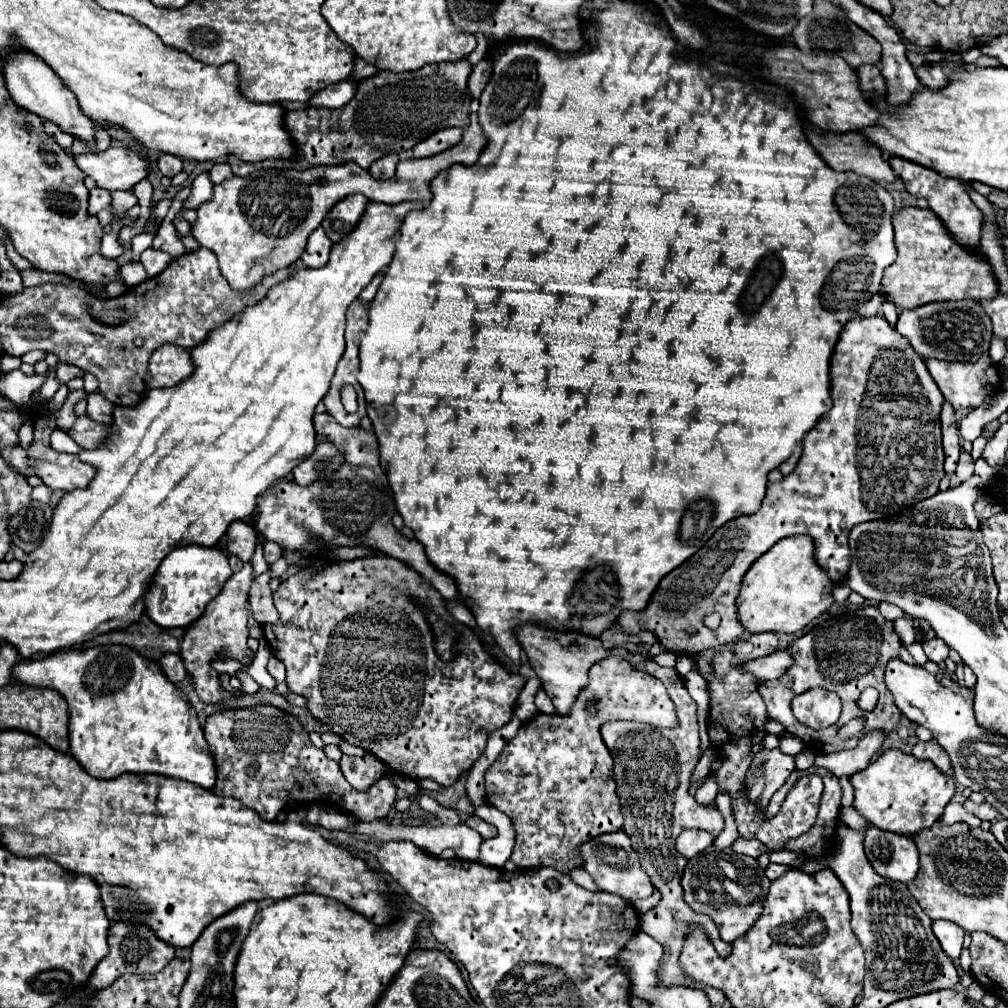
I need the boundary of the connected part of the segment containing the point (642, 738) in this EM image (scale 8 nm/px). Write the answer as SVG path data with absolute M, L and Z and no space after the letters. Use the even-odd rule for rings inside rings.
M629 652L625 658L637 668L649 672L651 676L661 678L665 682L669 698L675 700L675 710L679 710L679 724L673 728L649 728L649 724L635 724L635 722L609 722L601 728L601 736L613 756L613 780L617 782L621 812L625 816L623 830L633 842L633 848L641 858L643 870L647 872L653 886L663 896L653 910L641 916L641 930L647 932L657 942L661 942L665 948L659 968L659 984L693 986L687 976L681 976L683 972L679 966L679 957L683 950L683 940L687 938L693 924L697 924L697 918L701 918L701 928L705 930L709 942L715 946L719 956L729 956L731 944L719 938L719 930L713 924L713 920L687 908L681 888L681 876L687 858L675 850L675 838L685 828L699 828L717 836L723 830L723 816L715 804L699 806L695 798L689 794L689 778L693 774L695 764L699 762L699 746L701 746L695 700L689 696L681 680L669 682L669 678L679 678L675 668L663 668L643 654Z

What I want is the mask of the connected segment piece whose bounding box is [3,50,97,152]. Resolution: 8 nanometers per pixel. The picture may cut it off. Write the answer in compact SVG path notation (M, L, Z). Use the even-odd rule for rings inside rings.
M21 50L7 54L3 62L5 62L3 76L5 76L7 90L19 108L23 108L27 112L35 112L41 120L49 120L49 122L57 124L63 132L69 132L71 136L75 136L81 142L87 142L91 146L91 152L97 152L93 122L79 110L73 92L61 80L57 80L55 72L47 64L41 64L41 60L37 56L29 56L29 52L21 52Z

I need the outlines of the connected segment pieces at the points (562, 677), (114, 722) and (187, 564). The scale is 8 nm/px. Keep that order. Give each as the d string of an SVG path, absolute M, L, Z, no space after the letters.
M525 624L517 632L517 638L519 638L519 644L525 650L535 674L541 678L543 690L553 700L555 710L561 716L569 716L571 704L577 700L579 692L589 684L587 672L591 668L591 636L585 636L579 632L577 634L569 632L569 636L561 638L561 634L567 634L567 632L545 630L545 628L539 628L533 624Z
M95 646L89 650L59 650L39 660L21 660L13 668L13 676L29 686L45 686L57 690L69 704L69 742L71 756L79 760L81 768L93 778L117 778L125 772L131 774L165 774L181 778L211 790L217 772L209 746L203 740L203 730L197 712L187 702L185 694L165 678L155 660L139 656L129 646Z
M179 546L175 550L171 550L165 560L161 562L153 586L149 588L149 592L145 594L145 612L147 616L161 628L187 628L189 624L193 624L197 618L201 618L201 614L205 612L205 606L223 590L223 584L229 580L231 576L231 568L229 568L229 560L227 554L221 552L219 548L201 548L201 546Z

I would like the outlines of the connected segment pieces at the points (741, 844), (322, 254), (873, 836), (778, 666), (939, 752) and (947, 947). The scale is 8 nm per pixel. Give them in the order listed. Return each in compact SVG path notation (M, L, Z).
M737 838L735 842L733 842L733 846L731 846L735 852L741 852L741 854L749 854L749 856L753 856L753 858L759 858L761 854L769 854L771 850L765 846L765 844L761 844L759 840L743 840L743 838Z
M317 228L309 234L307 240L307 250L301 256L301 260L309 266L309 268L321 268L327 260L329 260L329 250L331 250L333 242L325 236L323 228Z
M871 826L865 836L865 854L871 866L889 880L911 882L919 872L919 854L911 836Z
M777 650L769 656L751 660L743 666L743 670L751 672L756 678L780 678L793 664L793 659L787 650Z
M929 740L929 742L917 742L911 750L911 754L915 758L925 758L925 760L931 760L941 772L949 772L951 770L951 760L947 756L947 752L935 742L935 740Z
M937 920L933 922L933 934L937 936L941 948L945 954L949 954L951 960L957 960L963 948L963 938L965 938L965 930L953 922L945 922L945 920Z

